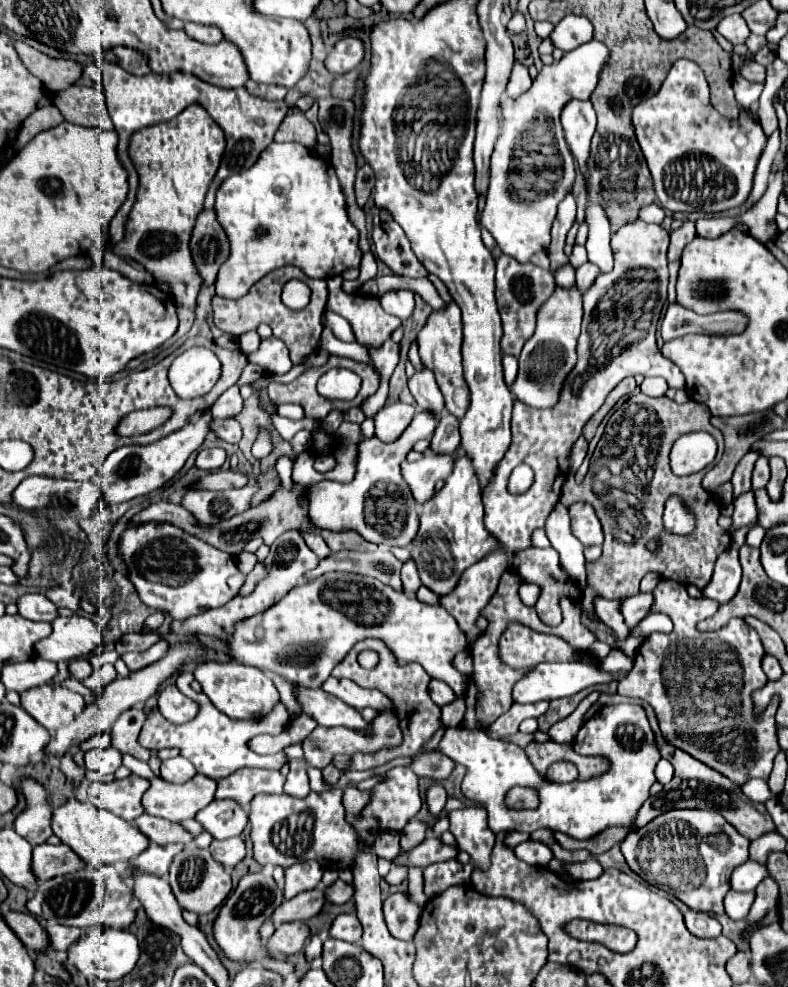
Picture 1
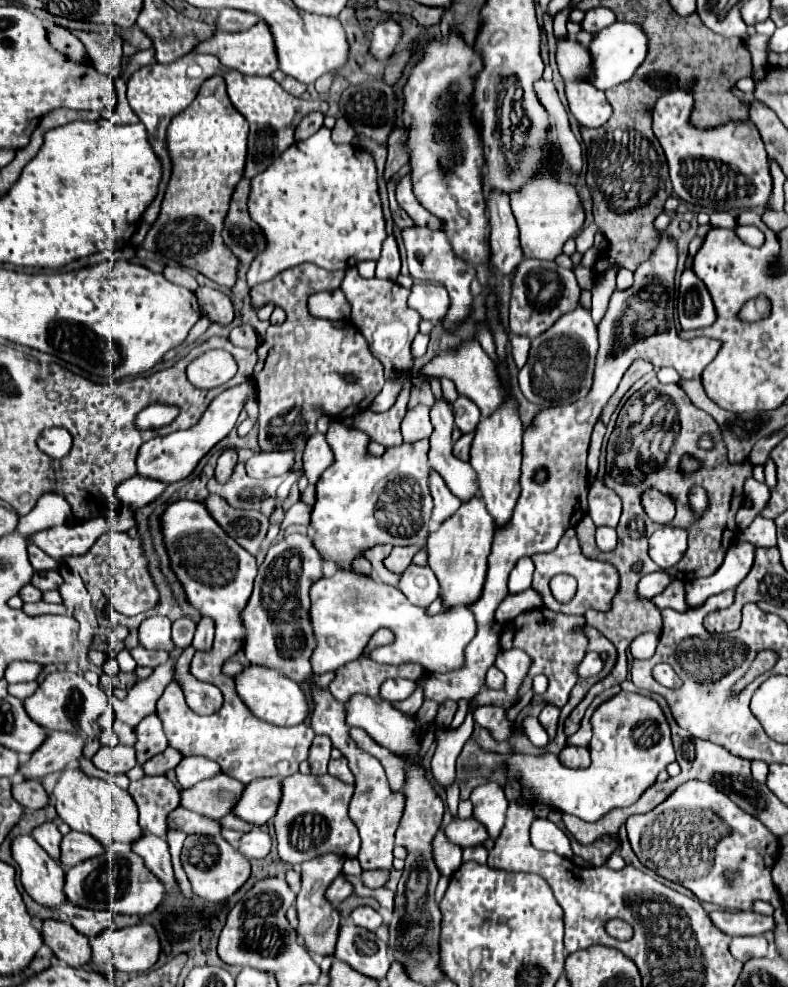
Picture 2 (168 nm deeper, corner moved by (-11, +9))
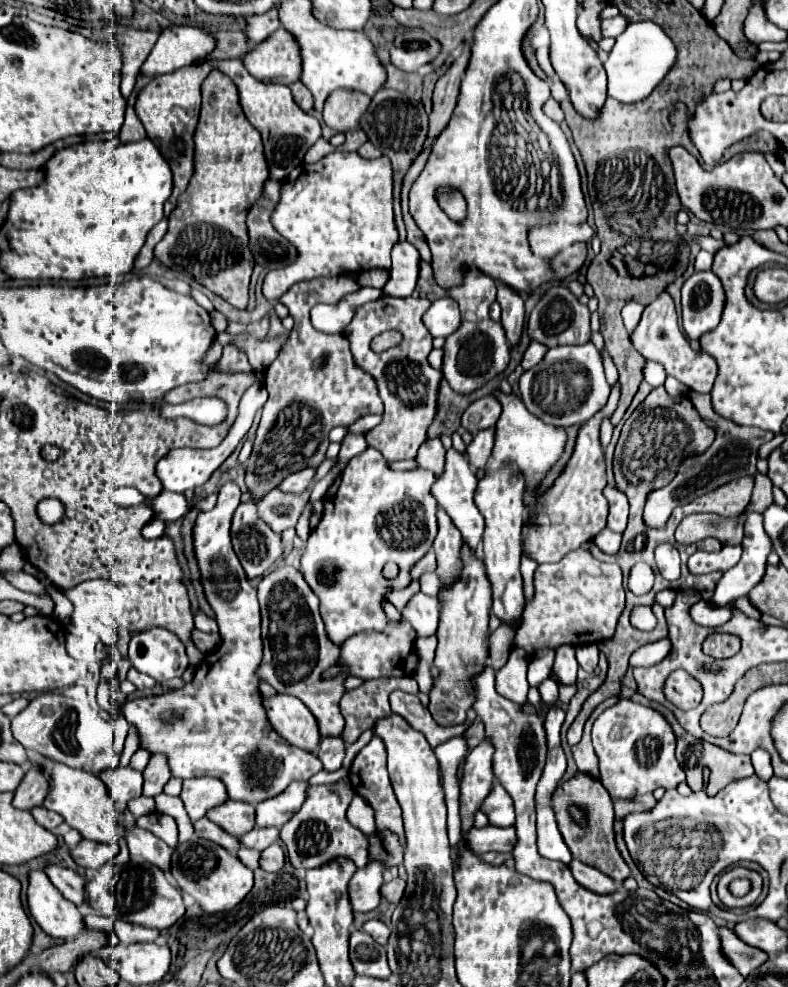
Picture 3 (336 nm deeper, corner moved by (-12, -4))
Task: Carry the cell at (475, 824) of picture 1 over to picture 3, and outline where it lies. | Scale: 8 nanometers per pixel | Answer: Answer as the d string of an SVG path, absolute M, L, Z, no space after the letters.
M494 784L492 792L482 804L482 812L488 816L492 826L512 826L514 824L514 804L510 794L504 790L502 784Z

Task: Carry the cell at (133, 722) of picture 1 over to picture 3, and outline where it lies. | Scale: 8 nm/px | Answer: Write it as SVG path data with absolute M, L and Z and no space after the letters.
M152 756L144 770L144 796L154 798L162 794L162 788L168 780L170 780L170 774L168 774L168 764L164 756Z

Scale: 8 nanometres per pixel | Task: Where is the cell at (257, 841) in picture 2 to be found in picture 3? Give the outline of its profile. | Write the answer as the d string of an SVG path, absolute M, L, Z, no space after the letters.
M276 842L276 844L268 846L268 848L262 852L260 868L266 870L266 872L278 872L278 870L282 870L284 860L286 860L286 856L284 856L284 848Z

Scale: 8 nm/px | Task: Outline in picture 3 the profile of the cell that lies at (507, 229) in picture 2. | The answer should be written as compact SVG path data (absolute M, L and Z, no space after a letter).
M498 284L498 302L502 306L502 326L506 330L506 338L510 346L516 346L524 332L524 300L522 296L516 296L512 288Z

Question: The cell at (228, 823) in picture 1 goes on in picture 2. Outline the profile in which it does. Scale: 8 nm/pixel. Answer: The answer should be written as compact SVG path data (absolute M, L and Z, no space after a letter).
M279 777L255 779L245 785L239 801L233 807L233 815L255 827L265 825L277 811L279 805Z

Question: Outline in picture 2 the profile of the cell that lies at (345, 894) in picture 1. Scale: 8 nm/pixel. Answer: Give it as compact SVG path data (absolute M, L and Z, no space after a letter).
M363 871L361 873L361 881L365 887L371 887L371 889L377 889L377 887L383 887L389 879L389 871Z

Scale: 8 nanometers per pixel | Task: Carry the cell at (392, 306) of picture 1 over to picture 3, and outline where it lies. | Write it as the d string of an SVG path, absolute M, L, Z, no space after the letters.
M446 296L432 304L432 308L424 314L424 324L428 326L432 336L448 338L460 328L460 310L454 298Z

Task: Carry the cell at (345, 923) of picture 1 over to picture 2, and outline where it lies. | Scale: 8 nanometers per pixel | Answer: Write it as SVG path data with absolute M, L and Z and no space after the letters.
M357 907L353 913L351 913L351 921L363 929L369 929L369 931L377 931L377 927L381 925L381 915L371 909L371 907Z

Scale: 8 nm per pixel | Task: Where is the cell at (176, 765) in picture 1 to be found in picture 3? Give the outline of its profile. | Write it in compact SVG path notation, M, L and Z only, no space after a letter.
M192 778L184 780L184 788L180 794L188 816L192 820L200 820L206 816L208 810L224 804L228 800L224 792L224 784L214 778Z

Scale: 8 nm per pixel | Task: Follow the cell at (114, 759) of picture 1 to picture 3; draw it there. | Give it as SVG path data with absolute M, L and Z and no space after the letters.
M118 766L116 770L102 772L100 778L108 786L108 792L116 804L126 806L128 800L142 796L142 774L136 772L132 766Z

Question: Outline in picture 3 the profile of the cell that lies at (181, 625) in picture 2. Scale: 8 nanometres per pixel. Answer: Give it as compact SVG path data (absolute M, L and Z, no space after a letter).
M194 630L192 638L194 638L194 642L198 644L198 648L200 648L204 654L208 654L210 650L214 650L214 648L222 642L220 634L204 634L204 632L200 632L200 630Z

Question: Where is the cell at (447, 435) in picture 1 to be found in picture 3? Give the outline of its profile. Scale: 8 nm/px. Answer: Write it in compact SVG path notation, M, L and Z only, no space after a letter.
M488 394L476 402L472 402L464 416L462 416L462 428L476 434L480 432L480 428L490 428L496 424L496 420L500 418L502 412L502 404L498 402L496 396Z

